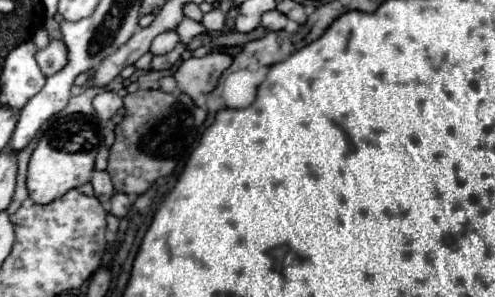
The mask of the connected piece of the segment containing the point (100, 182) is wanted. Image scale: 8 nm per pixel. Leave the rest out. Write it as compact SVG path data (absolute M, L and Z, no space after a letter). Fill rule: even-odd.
M93 171L93 179L91 179L91 185L95 189L95 197L101 201L101 203L107 203L115 189L113 189L113 183L111 183L111 177L107 171Z

